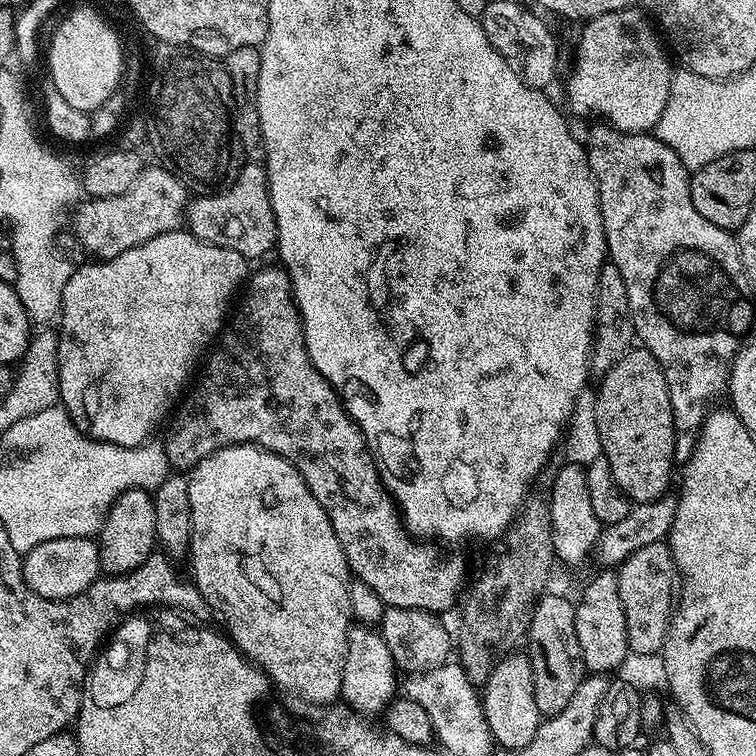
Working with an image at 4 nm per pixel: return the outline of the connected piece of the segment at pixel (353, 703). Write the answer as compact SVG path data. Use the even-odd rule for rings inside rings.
M352 626L348 629L348 649L344 655L340 696L353 712L365 717L383 713L389 700L398 692L398 669L392 661L383 636L372 626Z

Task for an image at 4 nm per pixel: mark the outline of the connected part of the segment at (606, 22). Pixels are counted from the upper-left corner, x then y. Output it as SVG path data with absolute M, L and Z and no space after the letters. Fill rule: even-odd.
M633 6L598 15L583 25L566 90L576 113L602 116L622 132L655 129L669 97L673 69L664 64L659 35L645 21L641 9Z

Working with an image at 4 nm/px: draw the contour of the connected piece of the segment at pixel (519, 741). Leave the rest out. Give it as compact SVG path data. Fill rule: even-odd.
M517 650L510 656L504 656L494 666L488 680L482 686L484 717L490 726L490 734L497 745L519 750L525 748L534 738L542 719L538 702L534 702L534 674L523 651Z

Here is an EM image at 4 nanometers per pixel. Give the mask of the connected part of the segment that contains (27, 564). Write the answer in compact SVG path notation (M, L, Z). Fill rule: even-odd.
M86 536L38 542L34 550L23 553L22 567L26 586L34 594L47 600L68 601L86 591L101 575L100 546L95 539Z

